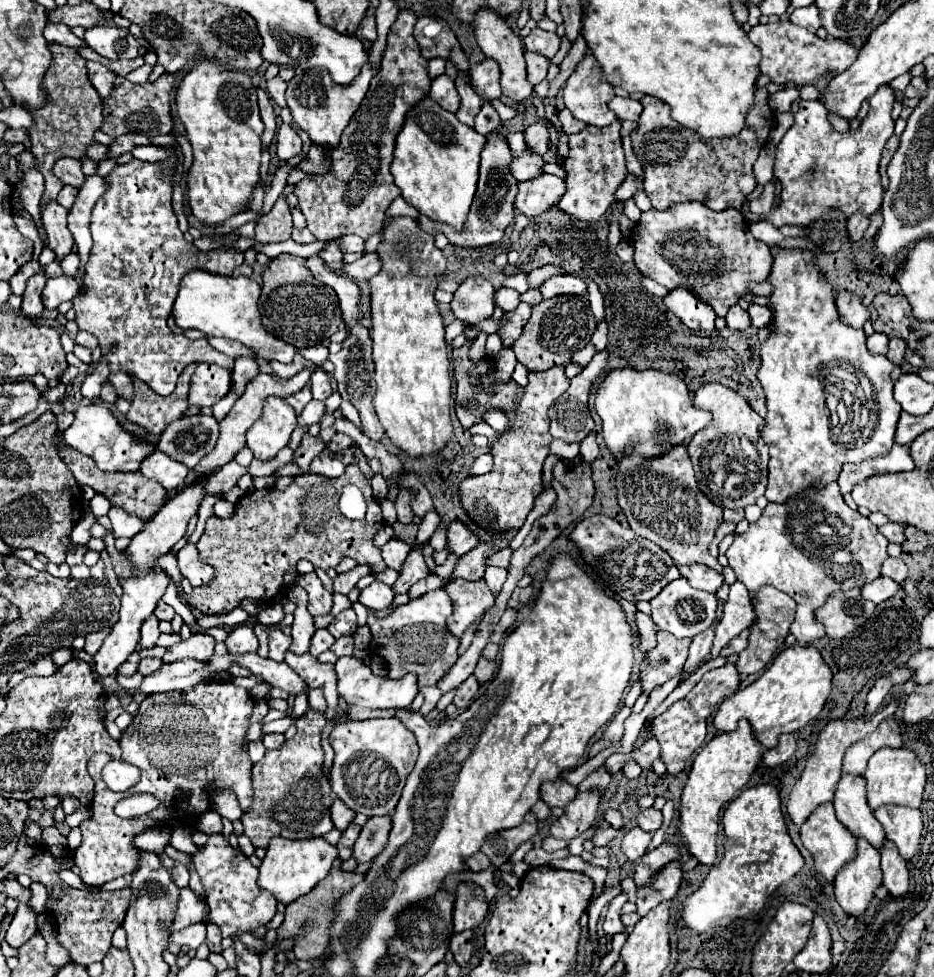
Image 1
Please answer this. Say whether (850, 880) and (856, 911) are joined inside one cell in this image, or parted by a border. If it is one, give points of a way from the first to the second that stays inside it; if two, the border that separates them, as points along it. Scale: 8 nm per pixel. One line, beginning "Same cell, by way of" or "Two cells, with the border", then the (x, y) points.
Same cell, by way of (861, 895)

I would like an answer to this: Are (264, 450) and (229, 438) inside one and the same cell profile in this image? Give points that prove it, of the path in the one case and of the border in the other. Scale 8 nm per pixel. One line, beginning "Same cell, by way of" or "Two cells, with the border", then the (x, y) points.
Two cells, with the border (246, 446), (246, 433), (248, 432), (248, 429), (252, 427), (252, 425), (262, 416), (266, 399), (269, 399), (273, 396), (285, 399)

